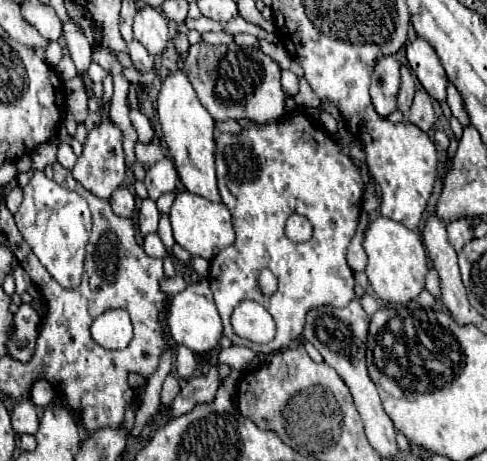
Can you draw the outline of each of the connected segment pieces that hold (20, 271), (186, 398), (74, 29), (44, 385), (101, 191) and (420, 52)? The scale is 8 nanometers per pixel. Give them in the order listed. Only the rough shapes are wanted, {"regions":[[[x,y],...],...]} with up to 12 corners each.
{"regions":[[[23,267],[13,271],[17,293],[25,293],[31,285]],[[217,367],[189,379],[165,407],[163,417],[185,415],[193,405],[213,401],[219,387]],[[79,21],[63,23],[63,37],[77,73],[85,75],[91,43]],[[45,379],[31,385],[31,401],[39,407],[53,399],[53,385]],[[89,131],[73,177],[109,199],[125,179],[121,131]],[[417,37],[405,47],[409,69],[433,99],[447,77],[433,45]]]}

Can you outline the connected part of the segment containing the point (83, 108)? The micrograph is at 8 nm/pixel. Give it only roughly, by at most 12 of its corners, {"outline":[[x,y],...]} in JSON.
{"outline":[[86,88],[67,97],[69,113],[79,123],[89,115]]}

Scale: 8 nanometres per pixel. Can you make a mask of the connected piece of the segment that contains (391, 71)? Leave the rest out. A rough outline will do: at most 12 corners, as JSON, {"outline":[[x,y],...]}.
{"outline":[[385,55],[371,75],[371,101],[381,117],[397,109],[399,63]]}

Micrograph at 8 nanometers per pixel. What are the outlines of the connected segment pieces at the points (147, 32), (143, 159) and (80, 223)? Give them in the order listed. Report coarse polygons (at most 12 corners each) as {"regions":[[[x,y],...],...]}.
{"regions":[[[143,7],[133,21],[135,39],[153,55],[169,43],[169,25],[155,7]],[[137,143],[135,153],[145,169],[163,157],[161,147]],[[35,173],[15,223],[65,289],[83,277],[85,199]]]}

